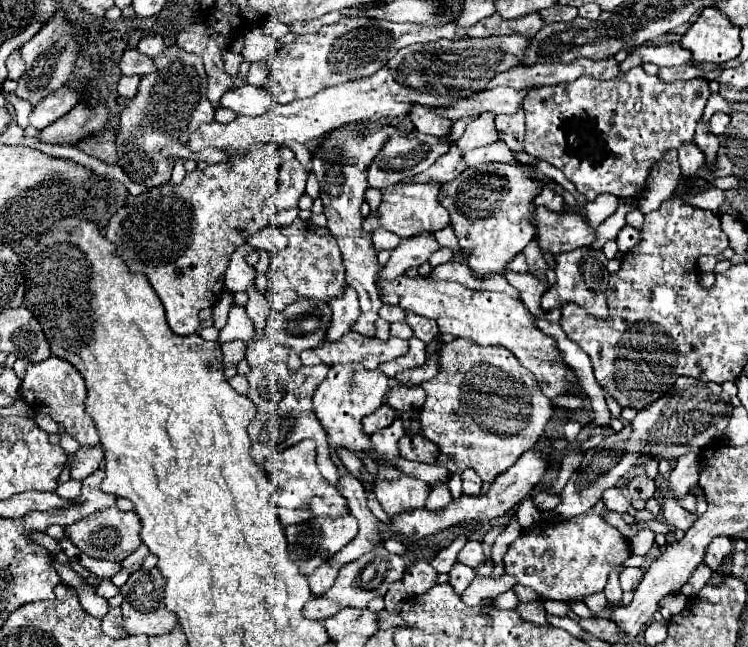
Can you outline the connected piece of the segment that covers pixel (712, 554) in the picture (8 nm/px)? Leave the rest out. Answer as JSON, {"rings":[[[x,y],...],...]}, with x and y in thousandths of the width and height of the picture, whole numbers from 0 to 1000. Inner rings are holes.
{"rings":[[[959,828],[943,850],[943,872],[951,878],[951,881],[959,881],[967,869],[967,862],[977,853],[977,835],[972,828]]]}

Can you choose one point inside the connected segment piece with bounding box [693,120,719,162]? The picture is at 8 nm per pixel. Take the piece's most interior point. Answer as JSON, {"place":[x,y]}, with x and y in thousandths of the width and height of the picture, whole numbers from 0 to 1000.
{"place":[941,213]}

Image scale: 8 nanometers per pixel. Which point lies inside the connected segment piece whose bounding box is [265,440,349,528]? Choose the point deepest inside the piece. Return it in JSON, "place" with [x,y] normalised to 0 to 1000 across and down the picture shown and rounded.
{"place":[404,760]}

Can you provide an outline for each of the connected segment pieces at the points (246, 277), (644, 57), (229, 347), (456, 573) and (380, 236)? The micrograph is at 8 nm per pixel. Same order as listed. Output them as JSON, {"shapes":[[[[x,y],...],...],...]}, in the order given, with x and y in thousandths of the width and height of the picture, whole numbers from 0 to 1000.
{"shapes":[[[[333,377],[320,380],[309,393],[309,405],[301,417],[301,442],[306,451],[328,451],[330,442],[338,436],[338,414],[328,405],[328,394],[340,388]]],[[[886,68],[886,71],[854,71],[828,99],[830,108],[844,108],[852,99],[873,96],[881,105],[884,102],[902,102],[902,99],[918,99],[924,93],[924,80],[910,74],[908,68]]],[[[309,526],[309,529],[301,529],[295,535],[298,541],[298,563],[301,566],[314,566],[320,556],[328,553],[328,538],[330,538],[330,529],[325,526]]],[[[608,872],[606,881],[600,884],[600,903],[608,909],[611,918],[616,918],[630,903],[632,893],[635,893],[635,881],[627,881],[627,875],[619,872]]],[[[504,355],[504,362],[499,362],[499,380],[501,380],[501,389],[509,389],[509,386],[525,386],[531,383],[536,374],[536,368],[531,368],[528,362],[520,362],[517,355]]]]}

